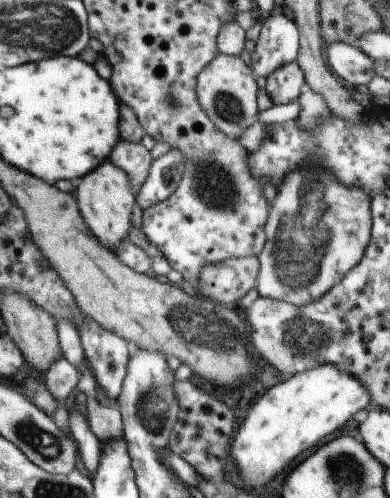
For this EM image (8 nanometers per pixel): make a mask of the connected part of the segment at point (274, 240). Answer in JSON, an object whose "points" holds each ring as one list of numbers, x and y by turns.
{"points":[[317,167,291,173,278,188,264,228,267,242,257,257,260,297,302,307,337,286,362,261,370,243,371,198,363,189,340,185]]}

